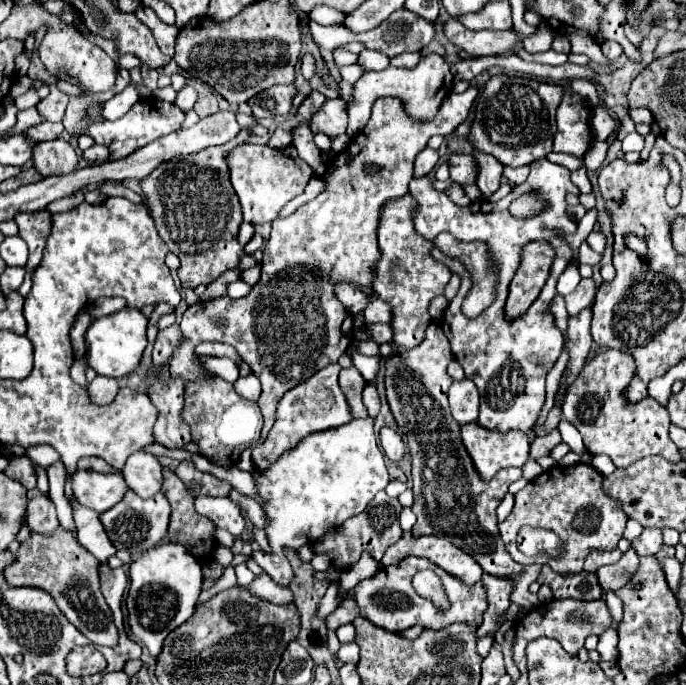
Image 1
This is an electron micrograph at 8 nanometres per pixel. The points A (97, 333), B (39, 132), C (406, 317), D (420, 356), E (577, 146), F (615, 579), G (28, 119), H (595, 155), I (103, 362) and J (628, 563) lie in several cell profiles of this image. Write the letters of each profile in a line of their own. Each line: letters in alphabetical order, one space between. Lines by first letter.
A I
B
C
D
E
F J
G
H

